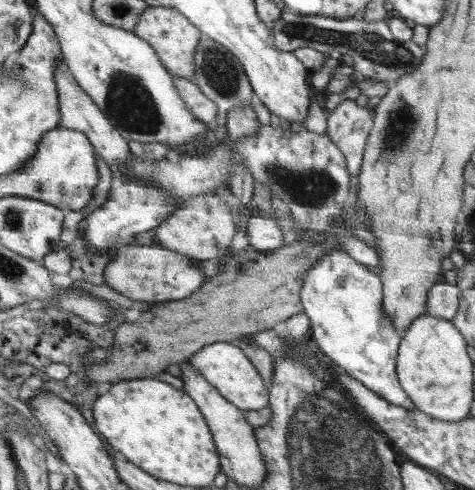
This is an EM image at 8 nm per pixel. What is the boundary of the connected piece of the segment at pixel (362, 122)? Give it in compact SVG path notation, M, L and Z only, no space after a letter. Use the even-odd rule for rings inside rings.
M344 100L328 114L328 130L325 132L338 150L342 151L350 173L360 170L366 138L369 138L372 116L366 108L358 106L355 100Z

